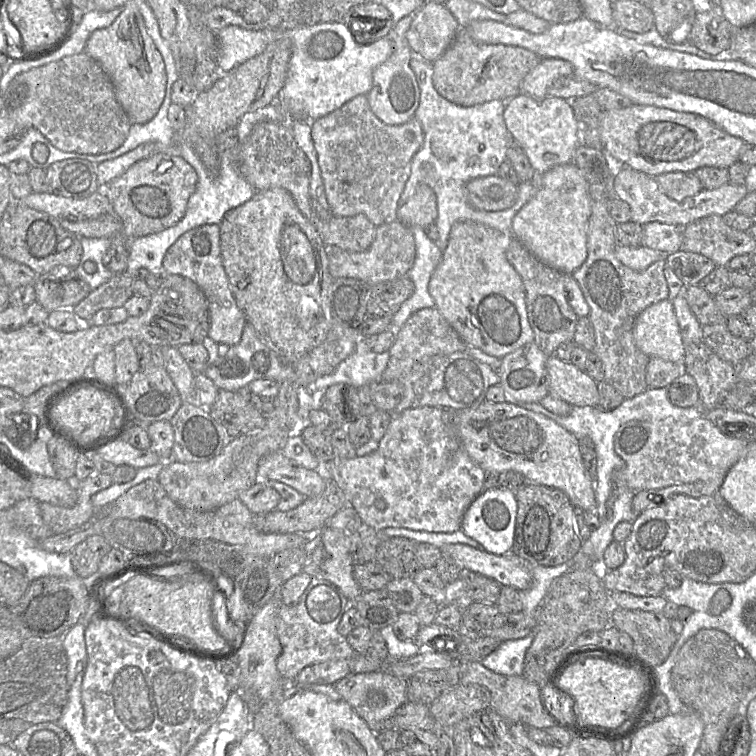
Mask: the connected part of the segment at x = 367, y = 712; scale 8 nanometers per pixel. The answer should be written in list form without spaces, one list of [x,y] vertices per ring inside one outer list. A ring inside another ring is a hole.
[[[384,669],[378,670],[376,672],[359,673],[359,674],[345,677],[339,680],[337,683],[335,683],[334,687],[336,691],[340,694],[342,699],[346,701],[353,708],[353,710],[366,722],[369,728],[375,733],[380,732],[382,730],[392,730],[392,729],[385,729],[386,719],[392,716],[394,712],[407,701],[407,698],[406,698],[407,679],[394,676],[393,674],[389,673],[388,671],[385,671]]]

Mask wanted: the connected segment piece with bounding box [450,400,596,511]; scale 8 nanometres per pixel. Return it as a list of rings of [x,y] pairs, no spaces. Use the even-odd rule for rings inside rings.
[[[488,402],[478,406],[450,410],[452,424],[468,456],[485,472],[501,473],[512,470],[524,476],[529,483],[562,490],[574,507],[584,511],[595,511],[594,482],[587,472],[579,449],[579,440],[555,421],[512,402]]]

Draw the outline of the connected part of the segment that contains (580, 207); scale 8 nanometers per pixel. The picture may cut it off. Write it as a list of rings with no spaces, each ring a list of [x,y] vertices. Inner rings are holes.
[[[574,162],[557,165],[538,175],[538,190],[514,216],[510,234],[520,240],[543,264],[562,273],[572,274],[587,257],[587,225],[590,216],[588,185]]]

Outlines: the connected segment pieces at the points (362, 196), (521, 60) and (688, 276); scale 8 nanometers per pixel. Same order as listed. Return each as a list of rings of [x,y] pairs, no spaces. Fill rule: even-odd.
[[[358,95],[326,116],[312,121],[311,138],[327,202],[334,216],[363,214],[376,227],[397,220],[399,199],[409,177],[411,162],[424,141],[422,127],[415,117],[401,125],[387,125],[371,111],[366,95]]]
[[[460,28],[452,44],[432,63],[433,85],[440,96],[460,107],[471,107],[492,100],[507,102],[521,93],[521,83],[541,58],[516,46],[482,44]]]
[[[682,249],[667,255],[666,266],[674,271],[685,286],[697,285],[716,265],[709,258]]]

